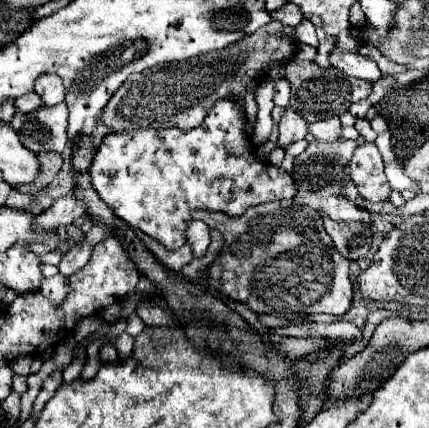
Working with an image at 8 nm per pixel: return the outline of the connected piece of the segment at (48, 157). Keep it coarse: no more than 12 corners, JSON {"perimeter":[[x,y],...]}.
{"perimeter":[[57,152],[37,156],[41,170],[35,184],[17,186],[19,192],[37,194],[61,170],[63,158]]}

